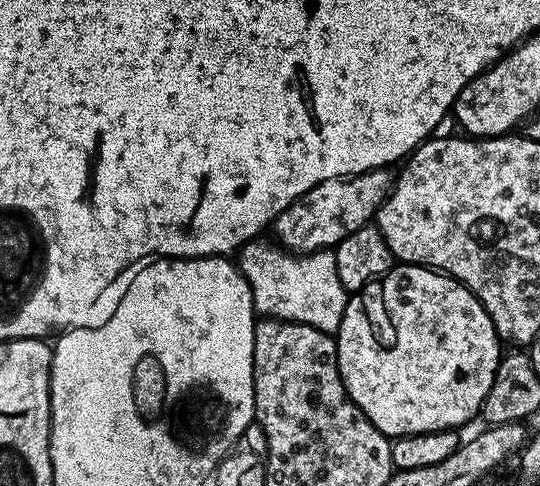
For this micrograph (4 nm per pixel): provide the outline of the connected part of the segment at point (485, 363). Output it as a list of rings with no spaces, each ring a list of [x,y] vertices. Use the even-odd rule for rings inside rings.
[[[415,263],[394,266],[384,276],[380,287],[381,300],[378,303],[373,295],[350,294],[343,321],[335,332],[339,373],[351,401],[369,418],[371,425],[379,429],[379,433],[390,437],[461,429],[472,415],[474,418],[480,412],[483,397],[487,397],[487,389],[491,389],[497,362],[503,354],[502,340],[498,339],[485,306],[464,283]],[[396,315],[401,318],[397,332],[381,335],[377,322],[381,318],[393,319]]]

